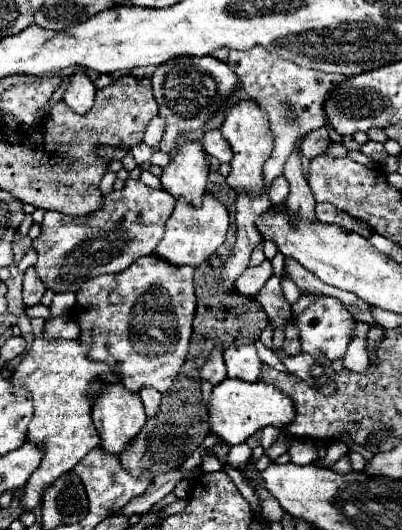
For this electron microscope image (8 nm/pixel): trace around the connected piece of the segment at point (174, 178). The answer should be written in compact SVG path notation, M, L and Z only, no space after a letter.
M186 141L178 147L170 165L164 169L160 181L174 197L184 197L192 205L202 203L210 163L200 141Z

